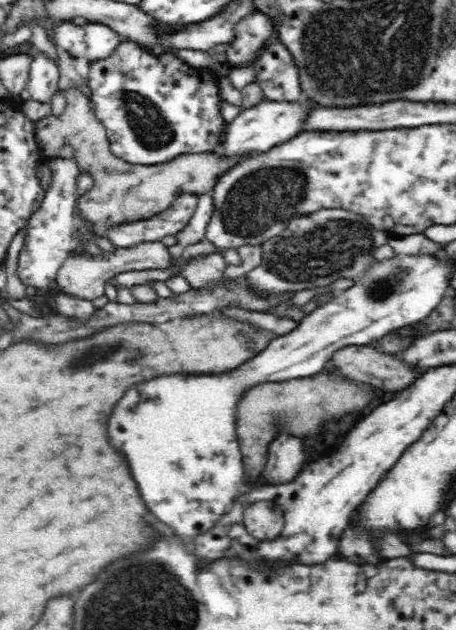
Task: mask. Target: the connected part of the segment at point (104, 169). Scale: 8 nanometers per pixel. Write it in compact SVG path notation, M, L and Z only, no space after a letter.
M70 90L66 94L66 102L60 116L48 116L35 122L36 138L45 159L56 157L61 148L70 146L74 150L76 162L93 170L92 188L74 197L75 238L78 242L74 254L80 257L92 257L88 254L88 244L95 244L96 240L108 240L111 230L116 226L168 210L176 198L183 194L209 193L217 175L239 159L219 158L215 153L208 152L180 155L155 165L132 164L112 151L105 126L96 118L94 110L79 90Z

